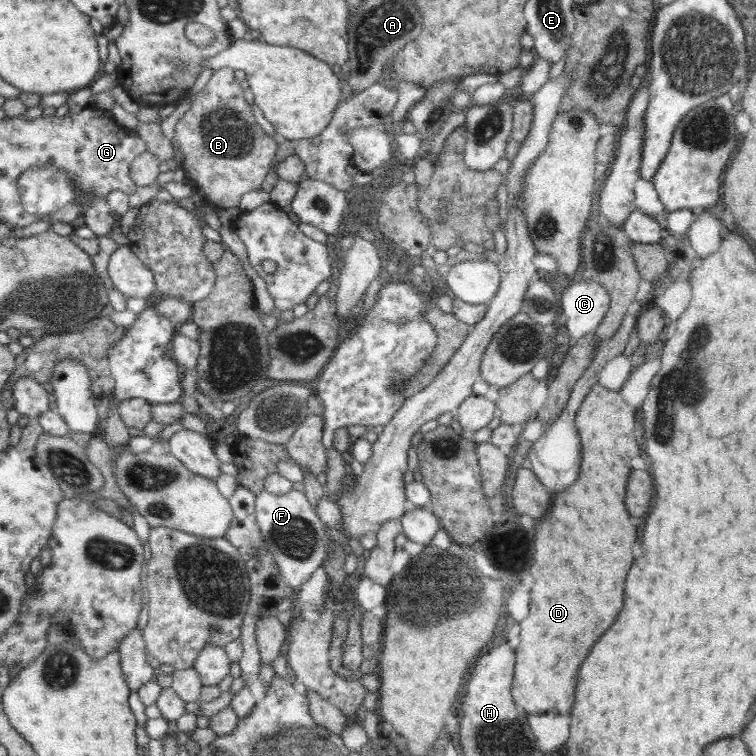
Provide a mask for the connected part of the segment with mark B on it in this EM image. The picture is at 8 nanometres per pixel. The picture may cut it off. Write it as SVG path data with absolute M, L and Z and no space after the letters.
M232 68L215 69L210 81L201 92L193 96L190 110L180 120L176 120L176 137L173 141L178 150L178 167L187 172L191 183L200 187L206 194L209 206L217 209L236 208L246 192L258 190L266 174L273 167L277 144L256 123L251 106L246 103L240 81Z

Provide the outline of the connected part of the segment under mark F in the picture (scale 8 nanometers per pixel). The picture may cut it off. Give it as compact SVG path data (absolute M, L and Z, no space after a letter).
M266 489L259 492L255 500L255 517L284 584L294 590L302 587L326 560L326 524L320 521L306 495L296 489L281 495Z

